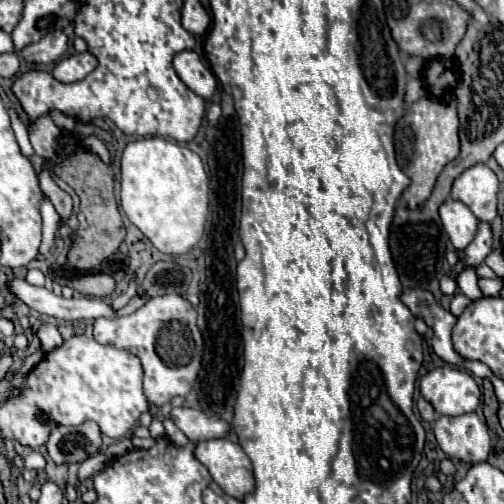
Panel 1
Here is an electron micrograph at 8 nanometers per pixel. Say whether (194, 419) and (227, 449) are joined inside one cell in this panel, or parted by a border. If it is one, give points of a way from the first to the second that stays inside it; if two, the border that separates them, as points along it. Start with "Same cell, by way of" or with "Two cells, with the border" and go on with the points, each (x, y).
Two cells, with the border (194, 443), (200, 442), (201, 440), (210, 440), (211, 438), (227, 437)

